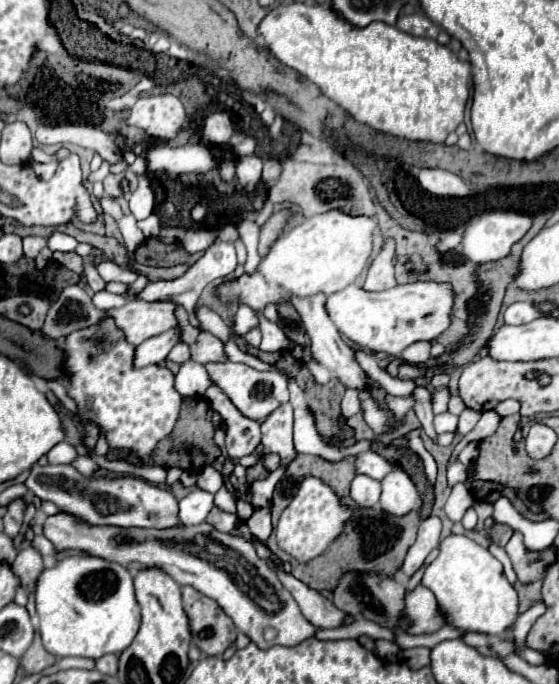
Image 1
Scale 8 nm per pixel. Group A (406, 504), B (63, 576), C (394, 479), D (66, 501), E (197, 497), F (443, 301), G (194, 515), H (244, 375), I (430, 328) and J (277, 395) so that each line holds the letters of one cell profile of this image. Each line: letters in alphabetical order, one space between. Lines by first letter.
A C
B
D
E G
F I
H J

